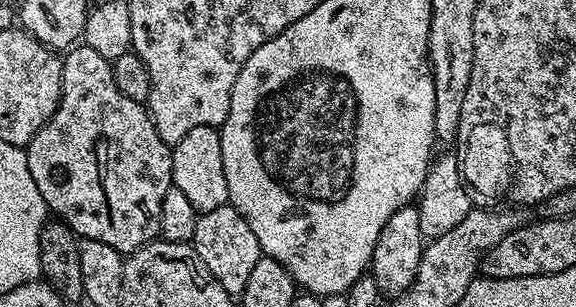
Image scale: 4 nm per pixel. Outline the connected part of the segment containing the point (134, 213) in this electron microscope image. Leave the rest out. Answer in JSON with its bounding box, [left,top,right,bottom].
[25,44,173,256]

